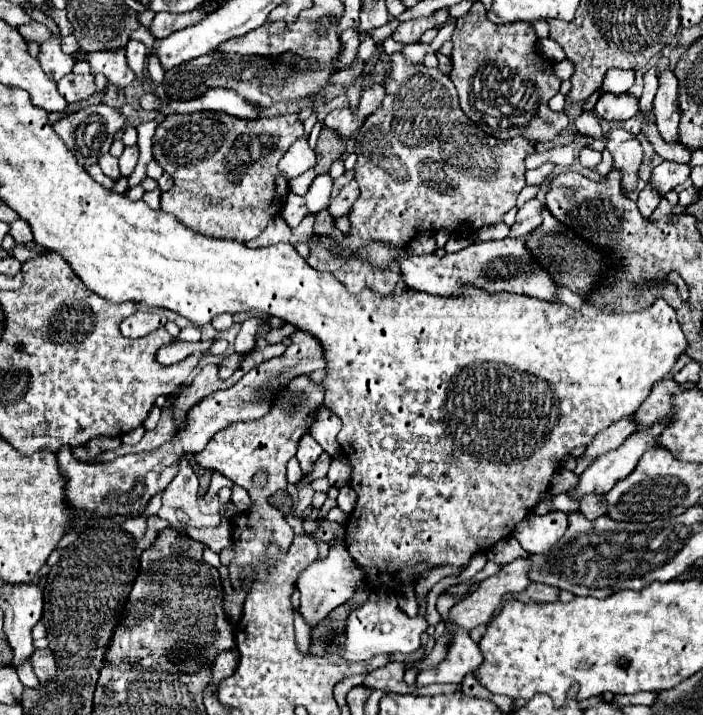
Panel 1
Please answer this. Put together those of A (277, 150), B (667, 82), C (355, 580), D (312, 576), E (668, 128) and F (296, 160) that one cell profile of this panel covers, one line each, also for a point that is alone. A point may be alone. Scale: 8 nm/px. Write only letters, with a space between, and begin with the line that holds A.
A
B E
C D
F

